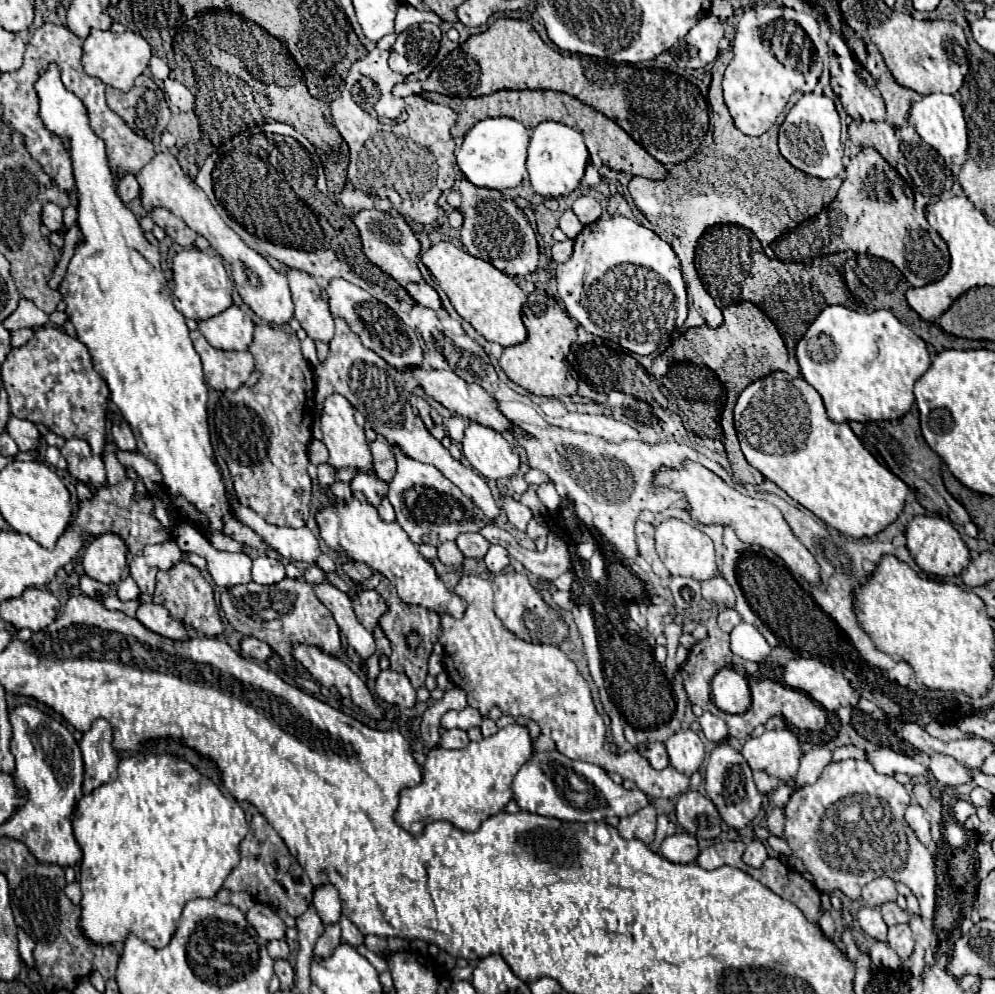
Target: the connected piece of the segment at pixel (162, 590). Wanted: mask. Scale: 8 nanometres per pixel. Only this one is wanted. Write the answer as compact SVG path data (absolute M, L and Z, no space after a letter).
M181 560L177 562L173 568L169 570L161 570L157 574L157 584L155 584L155 592L153 592L153 602L167 606L169 614L183 622L185 626L191 626L197 632L203 632L205 636L219 636L225 630L225 622L221 618L221 610L215 602L213 596L213 588L209 586L209 582L203 578L203 574L191 566L189 562Z

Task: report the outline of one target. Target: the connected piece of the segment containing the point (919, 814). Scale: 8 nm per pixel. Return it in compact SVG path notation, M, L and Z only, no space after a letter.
M909 806L909 808L905 810L905 820L907 820L907 824L911 826L911 830L917 834L917 838L919 838L925 846L929 846L929 842L931 842L929 820L927 820L925 812L921 810L921 806Z

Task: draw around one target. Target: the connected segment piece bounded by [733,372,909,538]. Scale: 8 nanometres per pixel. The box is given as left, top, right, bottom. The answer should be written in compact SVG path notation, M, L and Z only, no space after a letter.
M773 372L753 382L739 394L733 412L735 430L747 462L827 526L837 528L841 534L851 538L871 538L893 524L901 514L909 486L873 458L849 424L837 424L827 418L819 392L801 376L791 378L785 372Z

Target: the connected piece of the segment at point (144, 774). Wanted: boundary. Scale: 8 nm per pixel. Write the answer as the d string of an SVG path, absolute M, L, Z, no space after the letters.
M135 754L119 762L117 780L77 802L73 832L83 850L79 930L89 942L107 946L125 942L129 934L135 934L153 948L167 946L177 930L183 906L195 898L213 898L227 874L239 864L237 846L249 830L243 808L237 808L233 798L225 798L219 786L201 780L205 778L189 762L167 754Z

